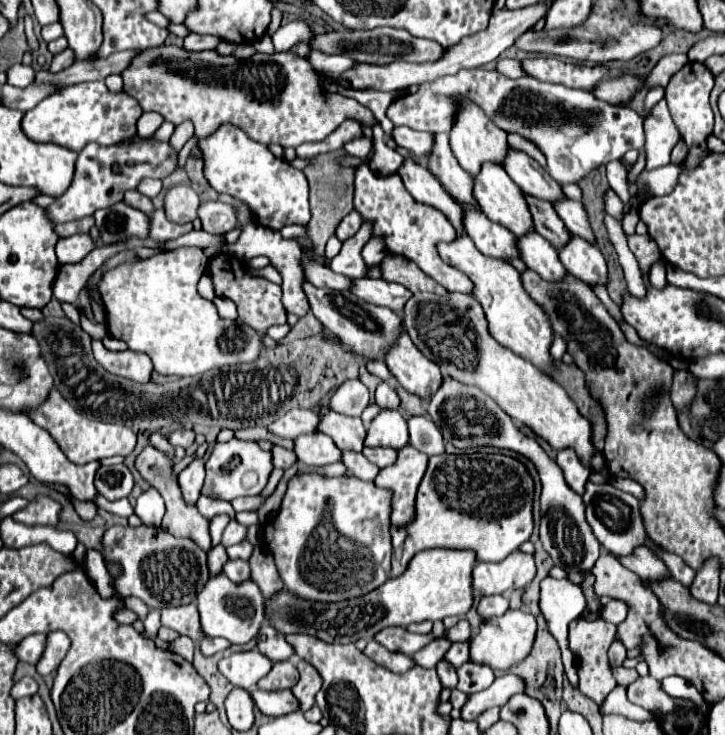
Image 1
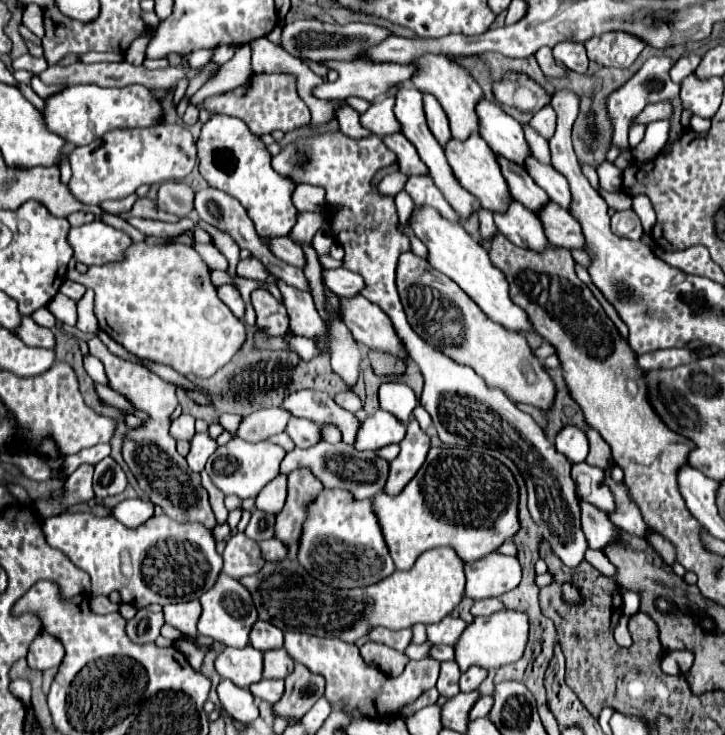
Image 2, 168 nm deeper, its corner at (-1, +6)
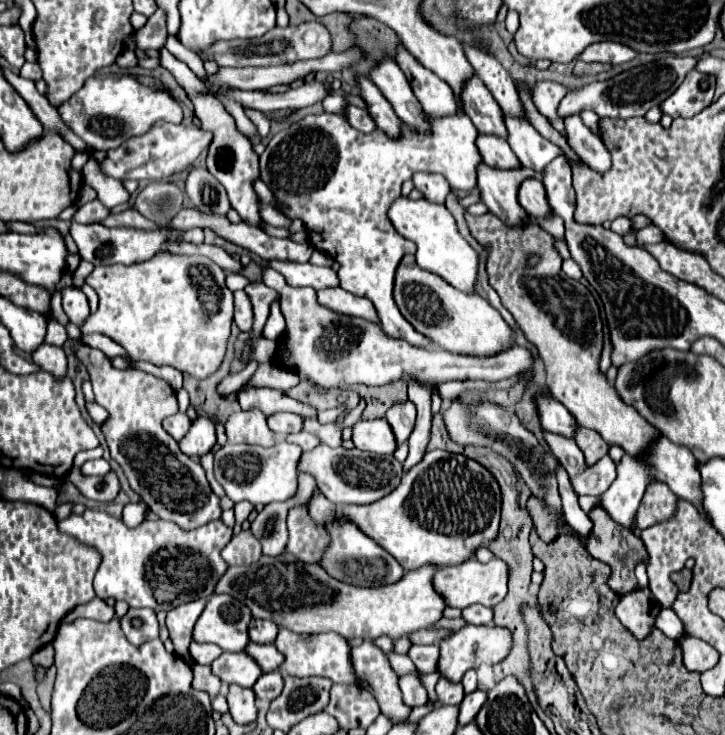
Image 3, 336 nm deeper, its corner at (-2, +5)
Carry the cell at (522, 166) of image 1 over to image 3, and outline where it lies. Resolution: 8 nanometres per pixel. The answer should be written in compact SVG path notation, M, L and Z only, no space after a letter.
M474 76L474 80L468 80L464 84L464 112L470 116L472 124L478 128L480 134L490 134L508 140L508 130L504 124L504 112L494 100L492 92L484 86L484 82Z

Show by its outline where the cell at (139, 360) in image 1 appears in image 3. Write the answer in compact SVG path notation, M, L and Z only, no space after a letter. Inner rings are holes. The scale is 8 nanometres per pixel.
M86 344L78 346L78 358L86 364L96 402L110 412L110 420L102 424L110 456L122 466L134 492L142 496L148 508L182 528L198 528L222 516L220 500L210 490L200 462L192 462L178 446L178 442L162 428L162 420L178 412L176 392L168 382L142 370L116 370L110 358ZM154 438L154 440L140 440Z

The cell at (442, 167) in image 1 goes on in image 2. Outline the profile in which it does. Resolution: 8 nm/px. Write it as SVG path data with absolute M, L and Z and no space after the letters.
M423 93L423 105L425 105L425 115L427 115L431 133L435 135L435 139L441 145L445 145L451 139L451 131L449 131L449 121L447 121L443 107L439 105L439 101L433 95L425 95L425 93Z

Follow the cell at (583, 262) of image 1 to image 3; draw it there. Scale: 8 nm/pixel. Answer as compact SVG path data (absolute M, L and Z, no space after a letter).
M524 180L524 184L520 186L520 204L524 206L524 210L528 212L528 216L532 218L550 218L554 216L550 204L548 204L548 198L546 198L546 190L544 190L544 184L540 180Z

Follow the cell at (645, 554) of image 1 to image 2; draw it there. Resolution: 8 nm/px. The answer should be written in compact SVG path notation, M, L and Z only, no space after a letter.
M579 501L581 505L581 523L583 523L583 533L587 535L589 549L603 549L605 545L613 543L617 539L617 527L599 511L597 507L591 507L589 503Z

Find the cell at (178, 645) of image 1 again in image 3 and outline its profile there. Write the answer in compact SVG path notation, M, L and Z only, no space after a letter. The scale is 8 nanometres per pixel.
M192 664L192 672L194 672L194 682L192 686L196 686L198 690L208 692L210 696L216 696L220 692L220 680L212 674L210 666L200 666L200 664Z

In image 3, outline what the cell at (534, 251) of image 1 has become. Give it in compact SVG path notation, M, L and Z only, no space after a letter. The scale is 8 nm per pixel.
M480 164L478 168L478 184L482 202L488 210L498 216L506 226L526 226L528 214L518 202L518 189L526 178L535 178L540 181L543 175L528 168L518 170L498 170Z

